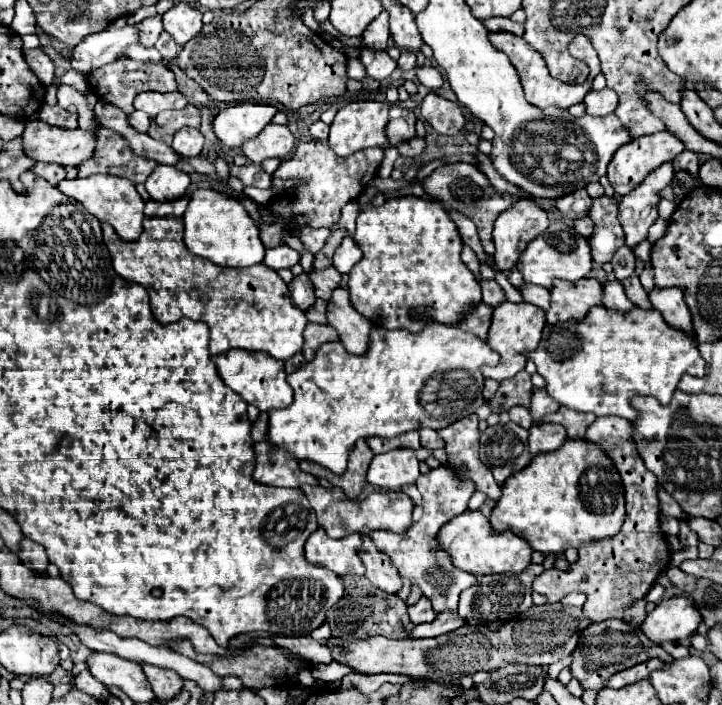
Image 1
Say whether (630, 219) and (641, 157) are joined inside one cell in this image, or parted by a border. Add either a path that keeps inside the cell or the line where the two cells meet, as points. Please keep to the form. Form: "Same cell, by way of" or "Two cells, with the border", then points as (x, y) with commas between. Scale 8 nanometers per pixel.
Two cells, with the border (619, 197), (627, 195), (629, 191), (638, 187), (647, 178), (647, 175), (650, 175), (655, 169), (671, 162)

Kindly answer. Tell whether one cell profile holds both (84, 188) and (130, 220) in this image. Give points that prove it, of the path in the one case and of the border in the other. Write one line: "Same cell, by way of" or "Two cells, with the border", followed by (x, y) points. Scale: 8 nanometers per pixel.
Same cell, by way of (115, 212)

